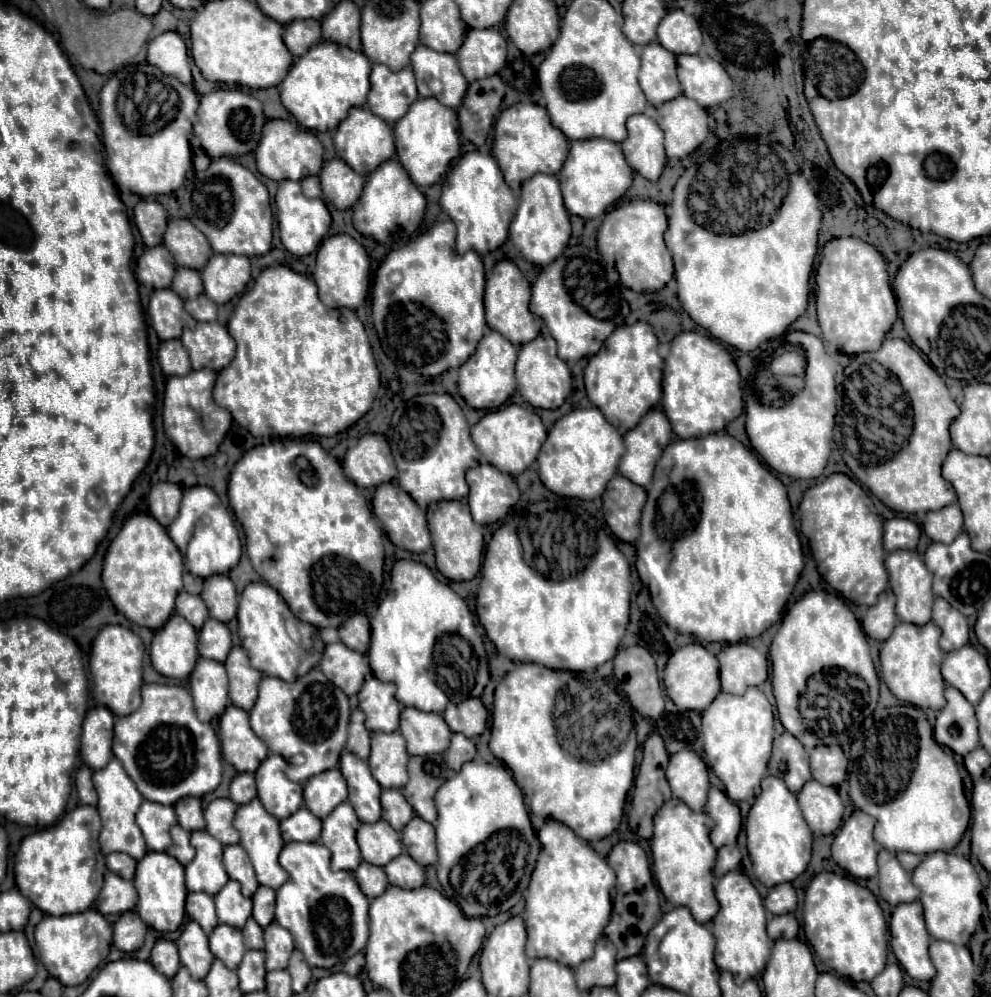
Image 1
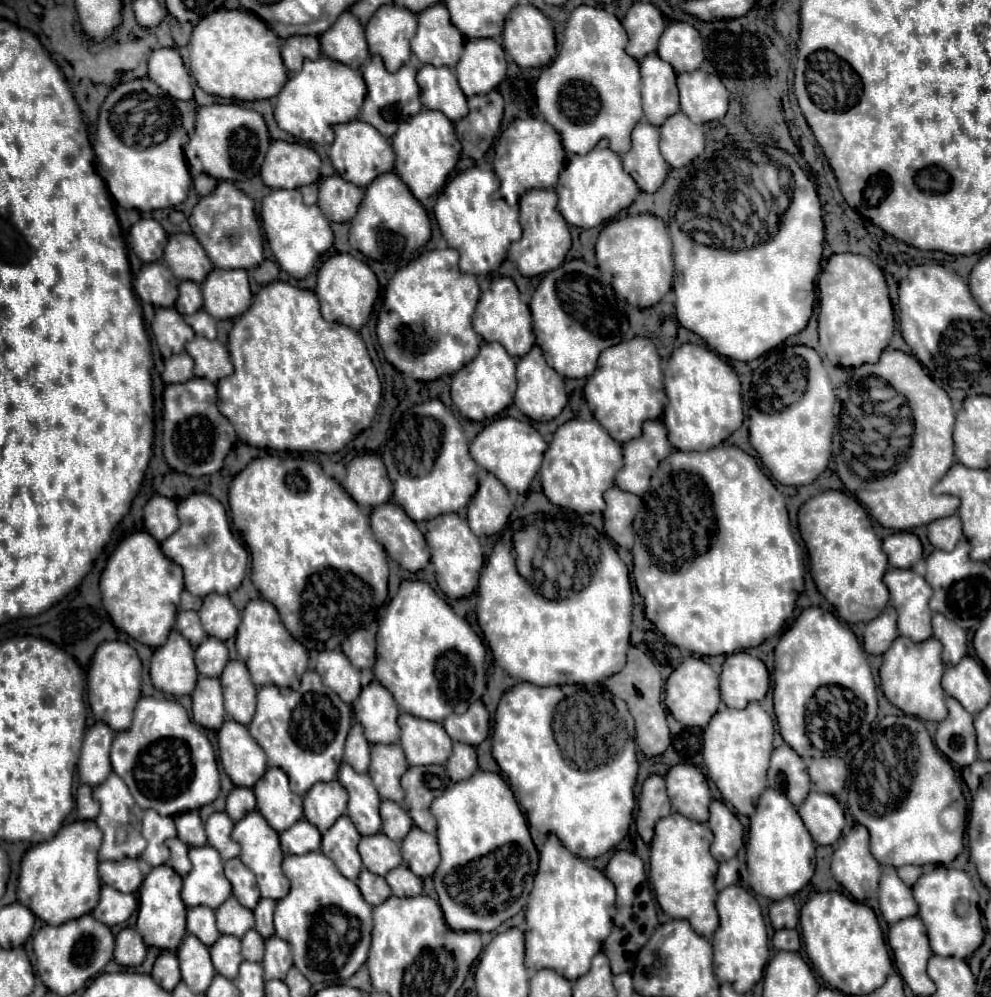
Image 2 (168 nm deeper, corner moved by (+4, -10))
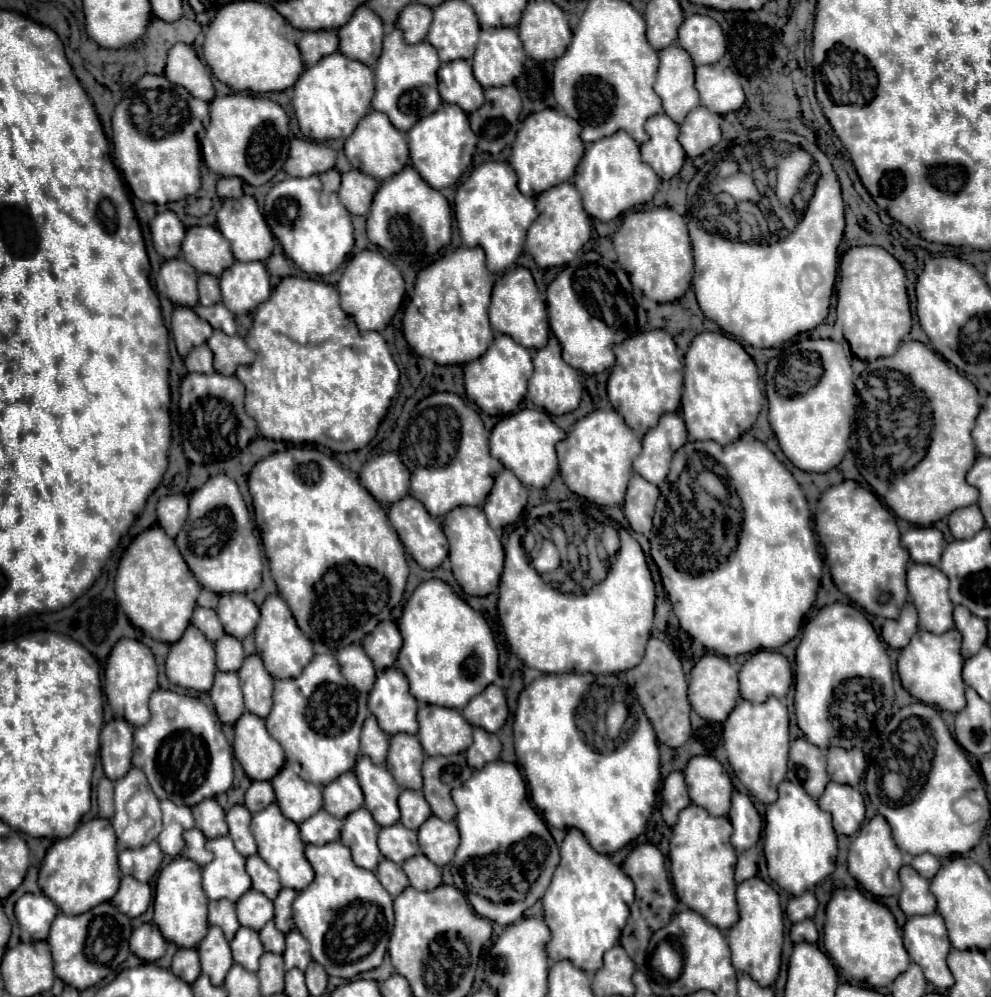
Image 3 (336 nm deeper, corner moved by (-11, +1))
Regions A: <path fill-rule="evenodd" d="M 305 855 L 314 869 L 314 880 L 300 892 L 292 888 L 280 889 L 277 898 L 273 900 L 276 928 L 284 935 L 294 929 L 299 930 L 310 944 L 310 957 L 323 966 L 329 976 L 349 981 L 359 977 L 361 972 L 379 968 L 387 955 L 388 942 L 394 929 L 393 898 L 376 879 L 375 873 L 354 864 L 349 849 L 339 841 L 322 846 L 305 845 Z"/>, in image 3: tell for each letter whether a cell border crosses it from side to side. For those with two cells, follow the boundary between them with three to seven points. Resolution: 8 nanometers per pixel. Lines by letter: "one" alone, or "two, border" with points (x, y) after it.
A: two, border (297, 892), (291, 905), (295, 928)

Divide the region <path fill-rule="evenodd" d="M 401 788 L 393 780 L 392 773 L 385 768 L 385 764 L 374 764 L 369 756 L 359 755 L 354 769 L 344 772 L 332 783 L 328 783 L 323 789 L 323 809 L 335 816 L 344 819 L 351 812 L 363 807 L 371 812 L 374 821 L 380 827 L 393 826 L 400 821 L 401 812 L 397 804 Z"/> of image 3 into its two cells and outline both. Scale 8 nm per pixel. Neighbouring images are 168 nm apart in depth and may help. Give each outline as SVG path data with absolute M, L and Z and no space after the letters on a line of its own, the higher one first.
M359 755L353 772L364 794L363 808L371 812L380 827L393 826L400 821L397 804L401 788L393 780L385 764L374 764L369 756Z
M353 770L344 772L332 783L326 784L323 798L323 809L339 819L344 819L351 812L363 807L365 801L359 780Z

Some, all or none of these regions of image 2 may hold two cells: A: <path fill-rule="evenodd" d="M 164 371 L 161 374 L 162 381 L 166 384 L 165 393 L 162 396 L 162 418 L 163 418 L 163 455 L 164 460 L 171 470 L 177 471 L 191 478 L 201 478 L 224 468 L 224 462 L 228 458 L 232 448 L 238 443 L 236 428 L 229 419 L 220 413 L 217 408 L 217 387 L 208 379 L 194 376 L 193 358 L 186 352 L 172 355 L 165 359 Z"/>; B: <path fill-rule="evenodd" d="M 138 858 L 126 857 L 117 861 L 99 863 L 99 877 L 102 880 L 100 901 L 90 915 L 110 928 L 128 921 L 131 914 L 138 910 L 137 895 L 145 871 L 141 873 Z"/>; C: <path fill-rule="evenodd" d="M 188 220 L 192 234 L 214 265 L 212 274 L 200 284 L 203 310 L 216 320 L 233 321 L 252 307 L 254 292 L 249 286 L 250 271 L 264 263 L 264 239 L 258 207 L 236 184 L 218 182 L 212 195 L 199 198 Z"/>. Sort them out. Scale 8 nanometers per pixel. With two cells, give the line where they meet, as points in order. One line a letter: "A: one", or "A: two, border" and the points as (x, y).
A: two, border (194, 377), (184, 382), (166, 384)
B: two, border (102, 884), (109, 884), (122, 892), (134, 894)
C: two, border (214, 268), (244, 268), (249, 271)

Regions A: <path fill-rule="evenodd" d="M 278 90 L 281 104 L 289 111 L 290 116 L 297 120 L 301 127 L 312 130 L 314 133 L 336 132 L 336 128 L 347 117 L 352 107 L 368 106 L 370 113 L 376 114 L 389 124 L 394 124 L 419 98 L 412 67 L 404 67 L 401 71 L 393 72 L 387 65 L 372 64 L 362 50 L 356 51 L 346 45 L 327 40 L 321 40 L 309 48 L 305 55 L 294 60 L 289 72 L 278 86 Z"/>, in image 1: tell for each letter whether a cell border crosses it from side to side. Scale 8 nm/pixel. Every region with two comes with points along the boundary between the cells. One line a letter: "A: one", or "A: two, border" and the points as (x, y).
A: two, border (372, 64), (369, 74), (369, 89), (365, 98), (366, 105)

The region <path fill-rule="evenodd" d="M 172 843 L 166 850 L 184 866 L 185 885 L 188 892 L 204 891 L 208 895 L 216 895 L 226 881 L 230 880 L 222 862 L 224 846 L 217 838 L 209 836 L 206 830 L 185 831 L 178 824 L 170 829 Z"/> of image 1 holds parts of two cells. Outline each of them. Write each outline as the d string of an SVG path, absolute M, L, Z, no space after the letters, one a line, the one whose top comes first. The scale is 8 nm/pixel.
M178 824L170 829L172 843L166 850L168 855L175 857L181 865L186 866L195 857L195 848L190 843L191 832L185 831Z
M206 830L192 831L190 843L196 852L193 860L184 866L187 891L204 891L214 896L230 880L222 862L224 846Z

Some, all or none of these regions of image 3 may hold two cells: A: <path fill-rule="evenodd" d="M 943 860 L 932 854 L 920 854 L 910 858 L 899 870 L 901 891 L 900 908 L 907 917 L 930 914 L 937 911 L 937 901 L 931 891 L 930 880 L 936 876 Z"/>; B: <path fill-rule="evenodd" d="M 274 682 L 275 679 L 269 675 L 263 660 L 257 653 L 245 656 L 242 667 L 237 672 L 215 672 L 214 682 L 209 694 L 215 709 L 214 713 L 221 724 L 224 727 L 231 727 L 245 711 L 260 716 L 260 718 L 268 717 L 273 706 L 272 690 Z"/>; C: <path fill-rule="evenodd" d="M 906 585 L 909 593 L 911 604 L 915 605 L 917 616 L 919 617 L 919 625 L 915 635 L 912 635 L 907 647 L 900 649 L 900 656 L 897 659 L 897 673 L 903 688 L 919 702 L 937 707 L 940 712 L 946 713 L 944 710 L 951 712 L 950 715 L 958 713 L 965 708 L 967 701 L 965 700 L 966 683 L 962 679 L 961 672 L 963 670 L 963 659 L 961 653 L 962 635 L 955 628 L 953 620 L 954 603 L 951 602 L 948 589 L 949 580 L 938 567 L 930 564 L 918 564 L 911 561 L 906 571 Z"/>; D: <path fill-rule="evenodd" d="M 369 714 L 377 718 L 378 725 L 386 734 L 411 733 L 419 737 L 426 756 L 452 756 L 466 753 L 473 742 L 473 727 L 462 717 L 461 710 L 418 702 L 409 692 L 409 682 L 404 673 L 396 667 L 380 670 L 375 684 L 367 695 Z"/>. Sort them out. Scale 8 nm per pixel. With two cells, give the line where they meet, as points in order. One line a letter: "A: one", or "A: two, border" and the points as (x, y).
A: two, border (908, 863), (918, 872), (928, 881)
B: two, border (237, 672), (241, 691), (245, 710)
C: two, border (954, 627), (952, 626), (942, 633), (933, 633), (927, 629), (918, 628)
D: two, border (418, 702), (416, 710), (417, 734)

